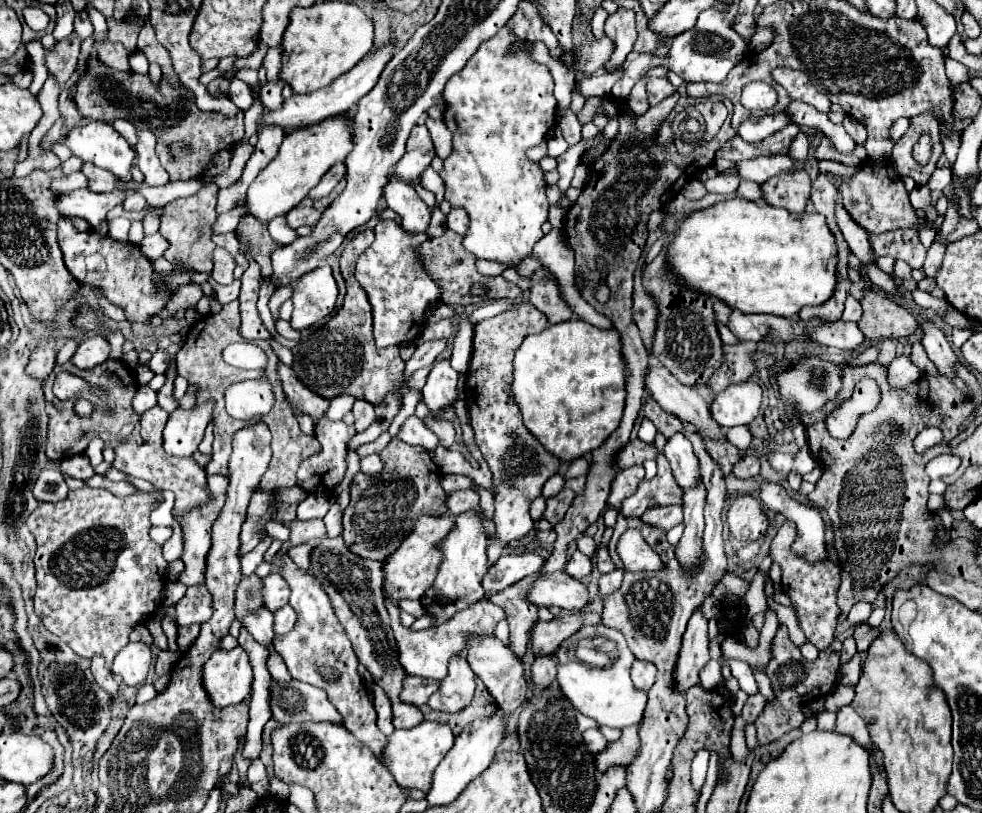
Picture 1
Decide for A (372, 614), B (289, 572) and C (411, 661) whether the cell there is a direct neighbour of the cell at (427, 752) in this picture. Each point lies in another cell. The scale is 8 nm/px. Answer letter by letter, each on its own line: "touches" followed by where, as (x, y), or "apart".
A: touches (410, 728)
B: touches (386, 745)
C: apart

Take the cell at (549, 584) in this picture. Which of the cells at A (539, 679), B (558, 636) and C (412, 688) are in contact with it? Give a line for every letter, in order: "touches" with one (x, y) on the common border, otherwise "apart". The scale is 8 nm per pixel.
A: apart
B: touches (574, 611)
C: apart

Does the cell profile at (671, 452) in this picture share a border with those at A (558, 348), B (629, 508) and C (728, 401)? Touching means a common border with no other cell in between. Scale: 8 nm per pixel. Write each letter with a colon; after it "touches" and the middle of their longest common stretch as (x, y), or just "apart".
A: apart
B: touches (672, 471)
C: apart

